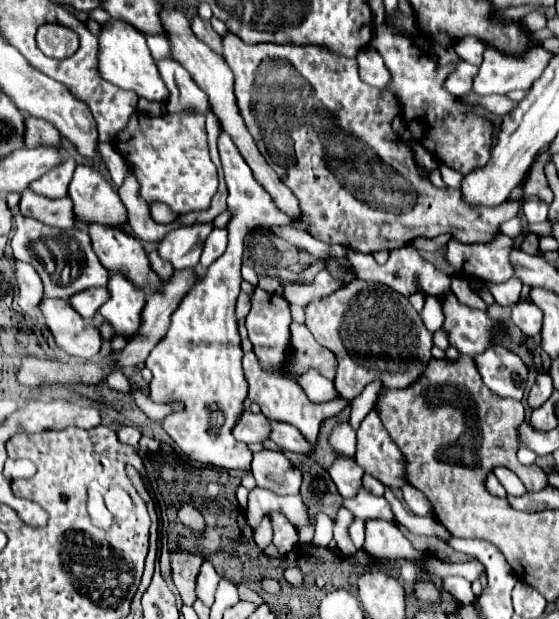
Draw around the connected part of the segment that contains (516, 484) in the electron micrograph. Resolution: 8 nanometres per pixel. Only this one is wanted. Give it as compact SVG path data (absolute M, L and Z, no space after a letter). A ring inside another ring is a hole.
M496 467L494 475L500 479L500 483L504 485L506 491L526 491L524 483L518 479L518 475L506 467Z

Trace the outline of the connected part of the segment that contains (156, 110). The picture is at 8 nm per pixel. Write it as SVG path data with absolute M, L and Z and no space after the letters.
M140 99L138 111L150 113L150 115L162 115L162 113L166 111L166 105L162 105L162 103L152 103L152 101L146 101L146 99Z

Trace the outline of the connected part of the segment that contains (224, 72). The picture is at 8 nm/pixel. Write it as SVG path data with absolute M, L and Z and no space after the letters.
M164 5L166 11L164 11L164 27L166 27L166 33L168 33L168 41L170 41L170 49L172 49L172 55L174 59L178 59L178 63L192 75L192 79L196 81L196 85L208 95L210 99L210 107L212 111L216 113L216 117L220 119L224 131L232 137L232 141L236 143L238 151L242 153L244 161L250 165L256 181L272 195L274 203L286 211L290 217L296 217L300 215L300 209L298 209L298 199L292 195L292 191L278 179L278 175L272 171L272 167L266 163L266 159L262 157L262 153L258 151L252 135L248 133L246 129L246 123L240 115L240 109L236 105L236 97L234 97L234 75L230 71L230 67L224 63L222 57L218 57L214 51L210 51L204 43L200 43L200 39L196 39L196 35L192 33L190 29L190 21L184 17L182 11L176 11L168 5Z

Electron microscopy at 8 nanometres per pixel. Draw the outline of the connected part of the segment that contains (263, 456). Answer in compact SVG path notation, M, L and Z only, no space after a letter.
M260 451L254 453L250 471L258 487L270 489L276 495L298 495L302 483L302 471L294 467L282 451Z

